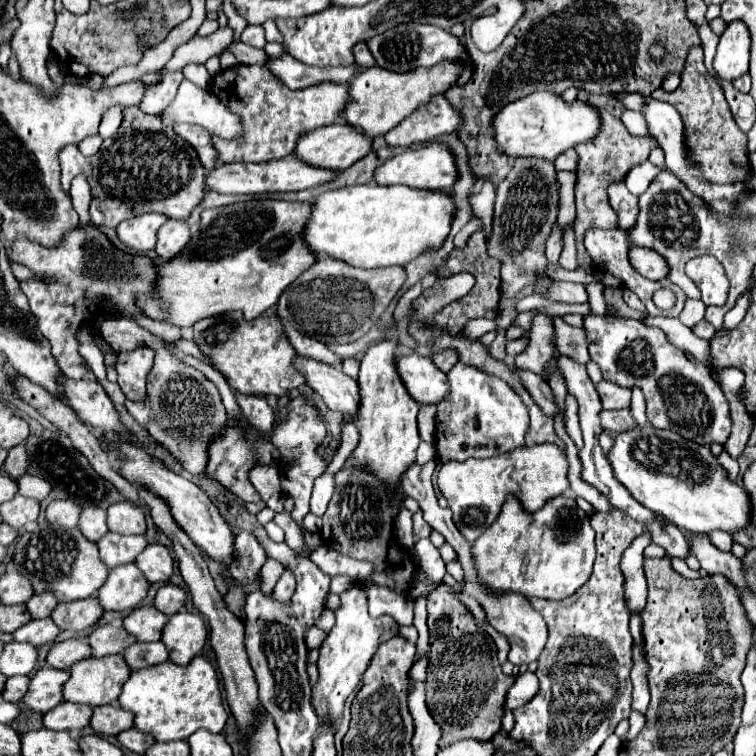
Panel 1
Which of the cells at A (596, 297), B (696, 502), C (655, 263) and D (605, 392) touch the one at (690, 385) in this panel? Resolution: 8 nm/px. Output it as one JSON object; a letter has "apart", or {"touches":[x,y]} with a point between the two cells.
{"A":{"touches":[599,314]},"B":{"touches":[678,434]},"C":"apart","D":{"touches":[617,384]}}

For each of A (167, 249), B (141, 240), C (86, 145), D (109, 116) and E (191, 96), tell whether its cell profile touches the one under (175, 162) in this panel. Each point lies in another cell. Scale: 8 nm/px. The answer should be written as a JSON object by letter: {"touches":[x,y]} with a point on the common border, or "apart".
{"A":{"touches":[177,219]},"B":{"touches":[141,214]},"C":{"touches":[89,154]},"D":{"touches":[119,125]},"E":{"touches":[163,123]}}

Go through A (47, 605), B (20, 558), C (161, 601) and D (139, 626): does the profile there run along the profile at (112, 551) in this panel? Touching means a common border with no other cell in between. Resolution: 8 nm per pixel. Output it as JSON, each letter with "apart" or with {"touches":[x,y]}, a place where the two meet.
{"A":"apart","B":{"touches":[101,557]},"C":"apart","D":"apart"}

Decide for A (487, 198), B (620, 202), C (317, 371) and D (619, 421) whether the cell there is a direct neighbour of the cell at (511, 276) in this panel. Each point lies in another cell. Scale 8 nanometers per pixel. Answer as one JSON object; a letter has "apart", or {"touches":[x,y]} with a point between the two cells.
{"A":{"touches":[493,214]},"B":"apart","C":"apart","D":"apart"}

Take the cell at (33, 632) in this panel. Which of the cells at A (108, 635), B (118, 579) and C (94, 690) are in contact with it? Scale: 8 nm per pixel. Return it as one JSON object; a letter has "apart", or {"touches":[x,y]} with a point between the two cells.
{"A":"apart","B":"apart","C":"apart"}

